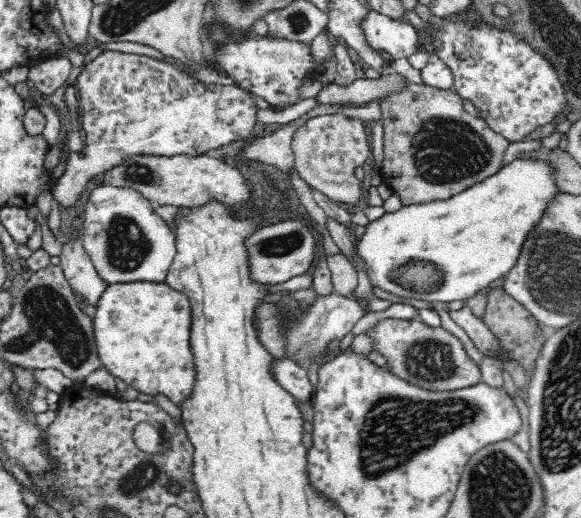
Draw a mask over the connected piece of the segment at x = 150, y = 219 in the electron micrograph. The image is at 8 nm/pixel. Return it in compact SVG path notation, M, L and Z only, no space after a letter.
M101 184L90 193L83 220L82 243L105 285L118 283L165 283L176 246L171 226L132 188Z

